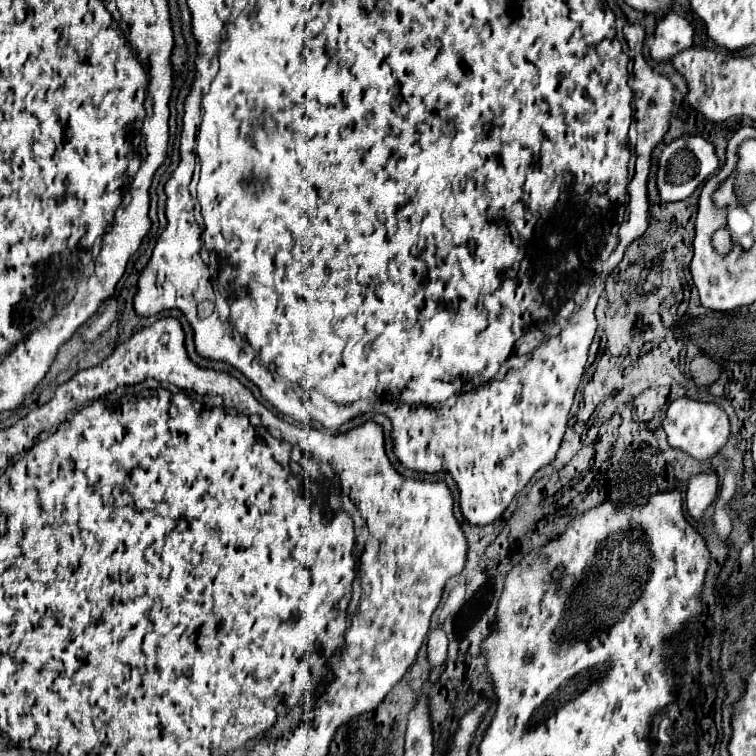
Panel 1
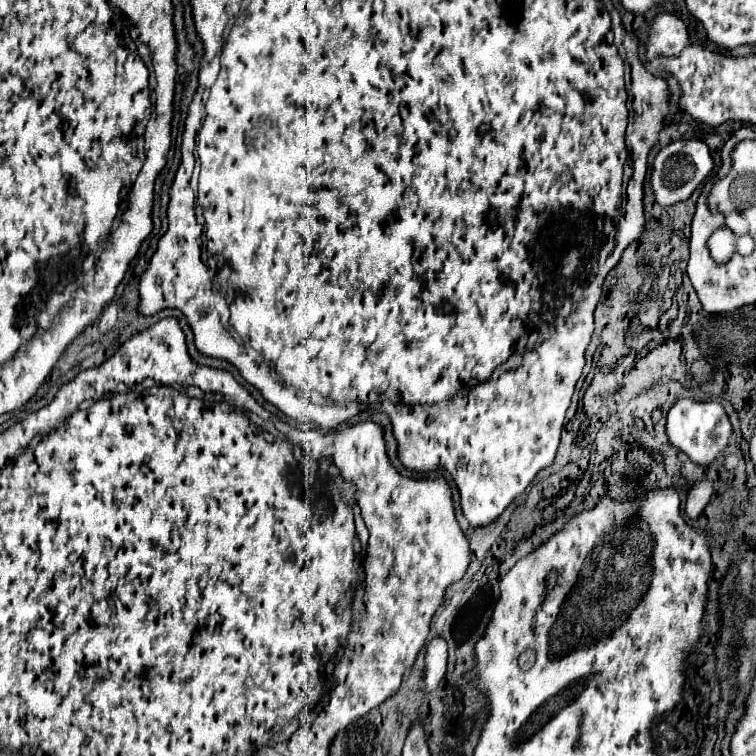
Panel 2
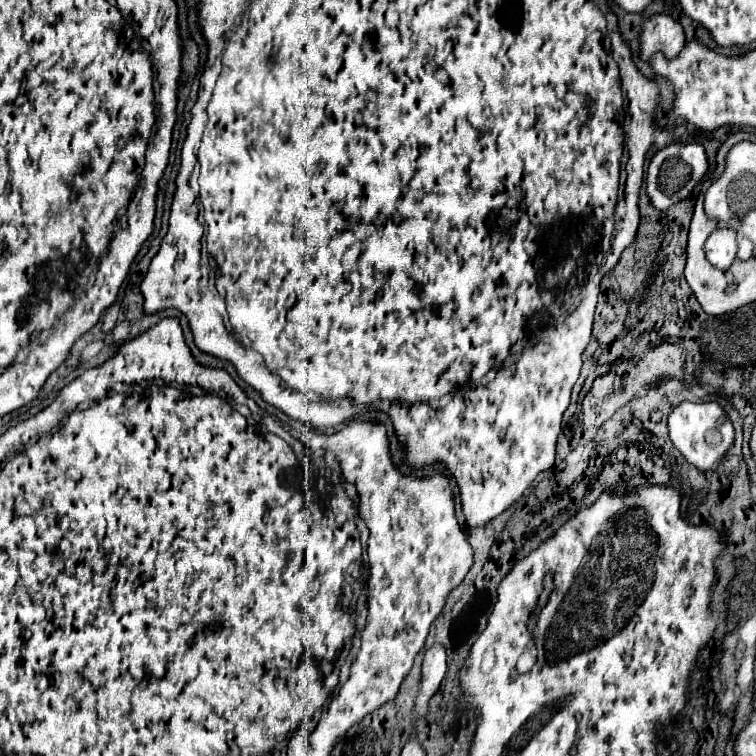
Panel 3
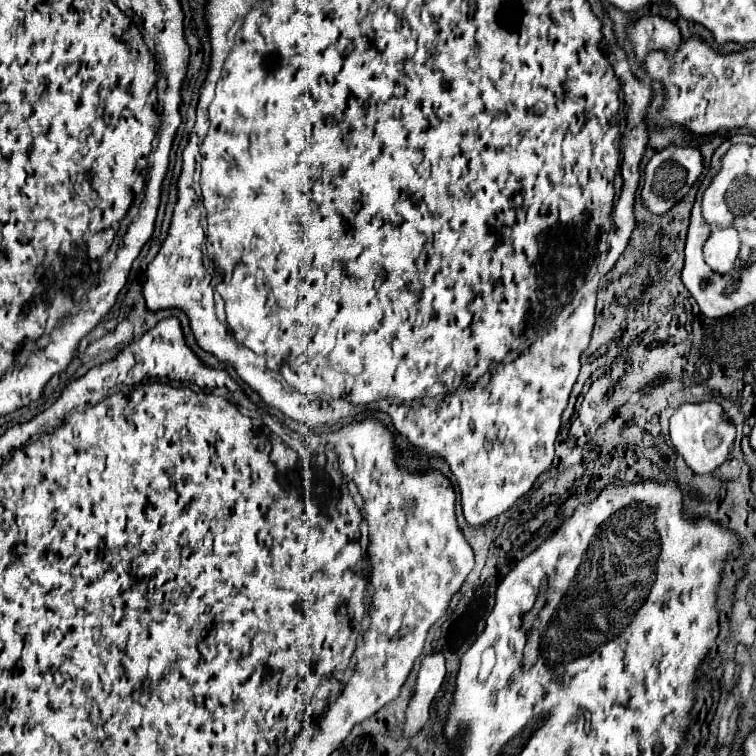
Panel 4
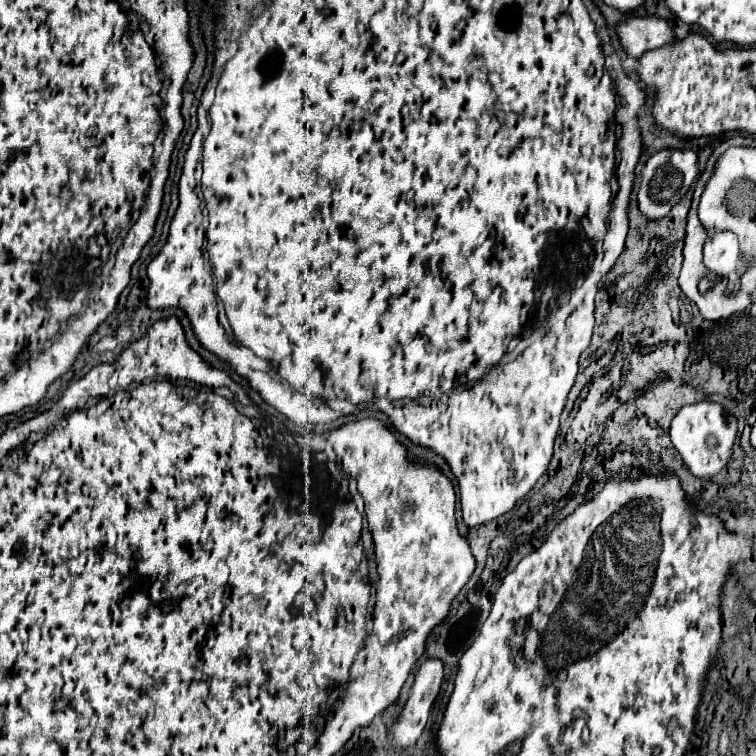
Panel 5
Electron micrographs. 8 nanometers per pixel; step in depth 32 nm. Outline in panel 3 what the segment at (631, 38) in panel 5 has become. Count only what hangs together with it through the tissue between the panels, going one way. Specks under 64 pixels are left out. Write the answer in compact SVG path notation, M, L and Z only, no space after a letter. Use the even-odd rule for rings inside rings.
M656 14L642 24L642 36L640 36L642 60L650 60L656 52L674 58L684 48L684 44L686 34L682 24L668 14Z

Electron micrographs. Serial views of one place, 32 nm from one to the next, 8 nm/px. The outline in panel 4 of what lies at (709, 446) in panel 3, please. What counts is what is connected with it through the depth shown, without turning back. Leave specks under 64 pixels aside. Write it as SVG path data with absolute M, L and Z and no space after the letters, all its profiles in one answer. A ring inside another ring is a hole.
M700 402L700 404L682 404L670 418L670 440L686 464L696 474L710 474L720 464L728 460L732 450L736 428L724 412L722 420L722 406L718 402Z

